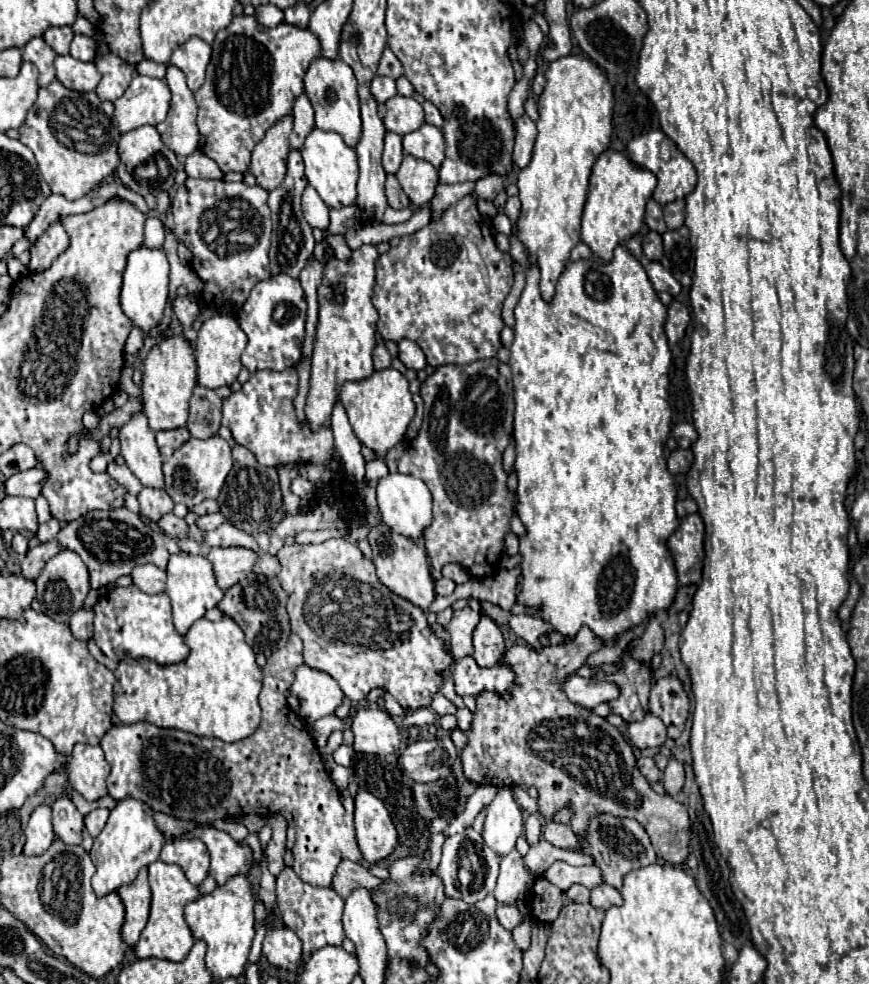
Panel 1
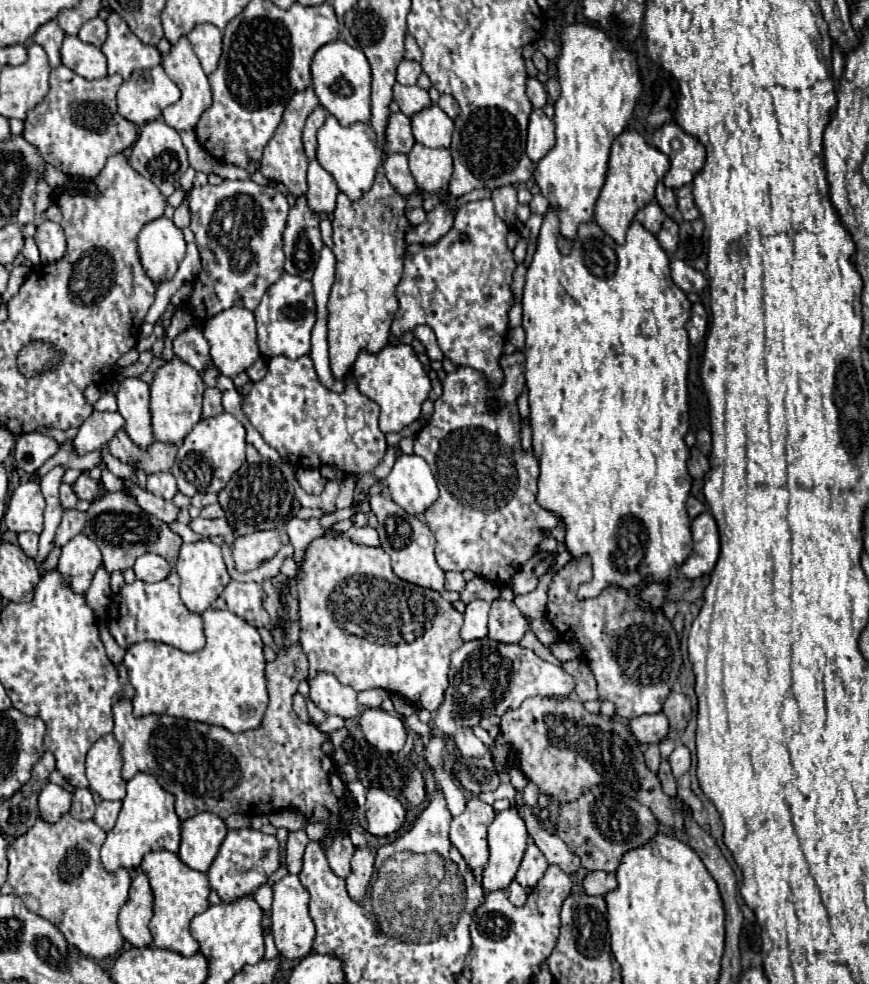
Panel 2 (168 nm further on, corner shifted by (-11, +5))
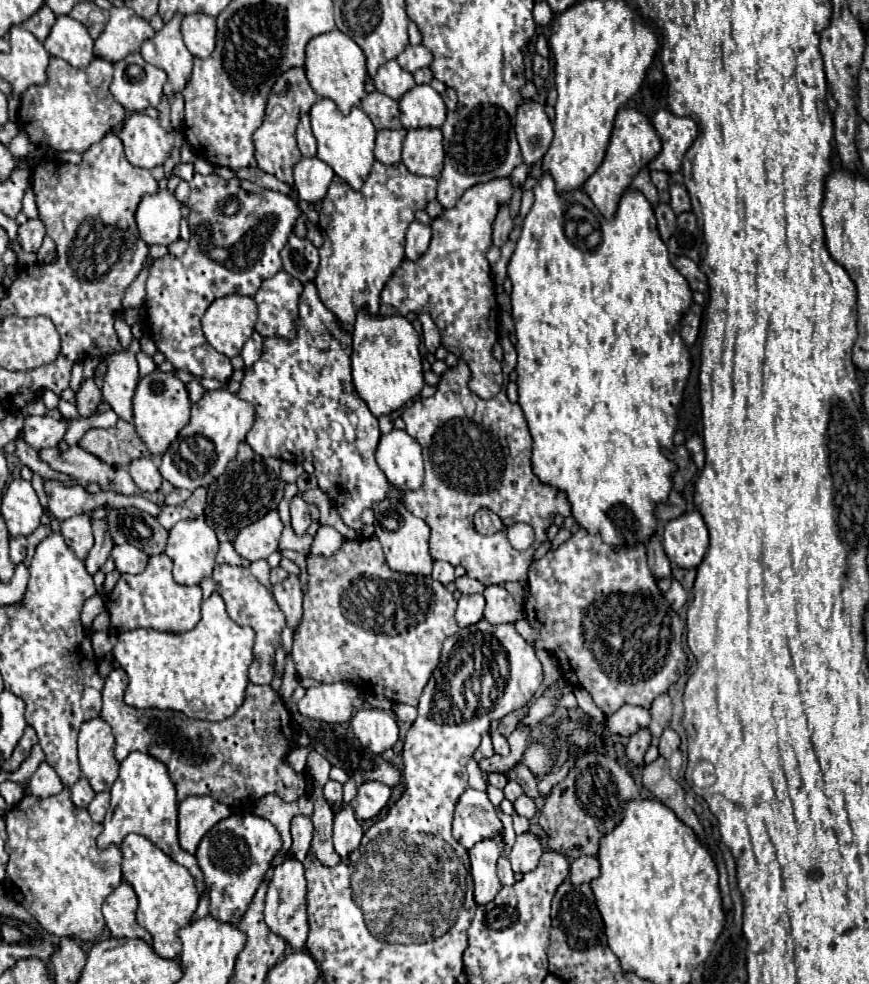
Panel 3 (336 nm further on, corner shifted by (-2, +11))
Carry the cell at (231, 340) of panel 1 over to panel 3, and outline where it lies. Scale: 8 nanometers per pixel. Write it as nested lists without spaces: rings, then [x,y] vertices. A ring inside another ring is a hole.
[[[229,294],[217,298],[201,318],[207,342],[221,354],[233,358],[241,354],[257,322],[257,304],[249,296]]]

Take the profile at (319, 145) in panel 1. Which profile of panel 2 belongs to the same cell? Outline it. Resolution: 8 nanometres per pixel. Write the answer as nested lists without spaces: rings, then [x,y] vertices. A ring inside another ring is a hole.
[[[328,116],[324,126],[318,130],[316,160],[326,172],[334,176],[340,192],[344,192],[350,200],[362,198],[362,194],[366,194],[372,188],[376,170],[380,166],[380,152],[376,148],[370,124],[356,122],[350,126],[340,126],[334,116]]]

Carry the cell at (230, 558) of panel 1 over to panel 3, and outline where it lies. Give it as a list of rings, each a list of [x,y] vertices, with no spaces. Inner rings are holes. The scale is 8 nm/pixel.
[[[273,510],[267,516],[263,516],[261,520],[253,522],[251,526],[243,528],[237,534],[235,540],[235,550],[237,554],[241,554],[247,560],[259,560],[259,558],[267,558],[271,552],[275,552],[279,548],[279,536],[283,532],[283,522],[279,518],[279,512]]]

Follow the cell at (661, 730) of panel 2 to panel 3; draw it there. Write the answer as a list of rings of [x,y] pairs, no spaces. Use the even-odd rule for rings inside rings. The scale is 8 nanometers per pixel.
[[[621,706],[615,714],[607,718],[607,728],[619,736],[631,736],[639,728],[647,728],[651,722],[649,710],[641,706]]]

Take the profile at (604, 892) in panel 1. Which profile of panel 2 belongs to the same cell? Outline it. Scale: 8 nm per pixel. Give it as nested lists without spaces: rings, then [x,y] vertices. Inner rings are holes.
[[[590,872],[584,878],[584,888],[586,888],[586,894],[590,896],[606,896],[616,886],[618,886],[618,880],[616,880],[616,874],[612,872]]]

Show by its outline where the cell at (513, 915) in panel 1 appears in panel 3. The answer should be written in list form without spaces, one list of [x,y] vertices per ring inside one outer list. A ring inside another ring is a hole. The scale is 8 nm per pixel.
[[[503,856],[497,860],[497,876],[499,876],[499,880],[501,880],[503,886],[511,886],[511,884],[515,882],[515,878],[513,878],[513,870],[511,870],[511,864],[509,864],[509,860],[503,858]]]

